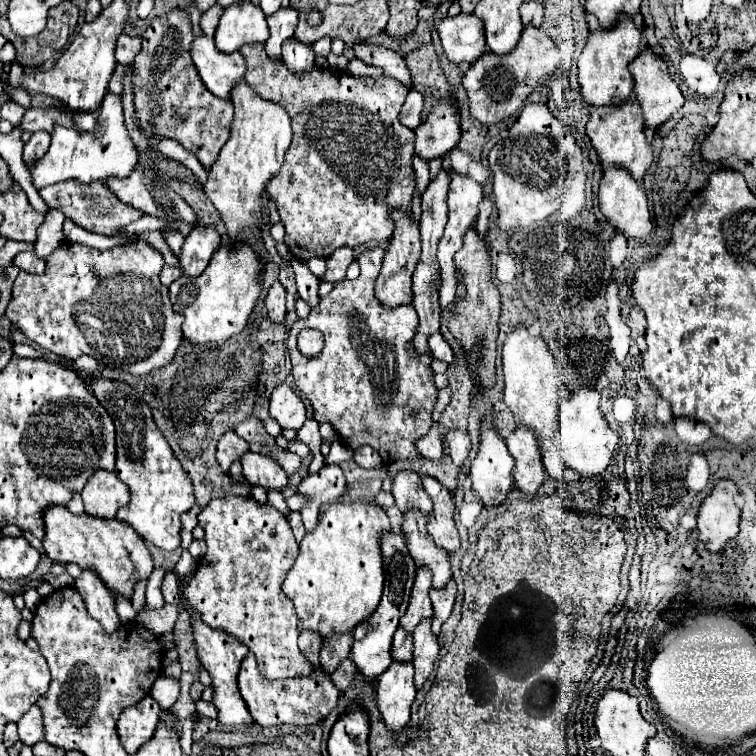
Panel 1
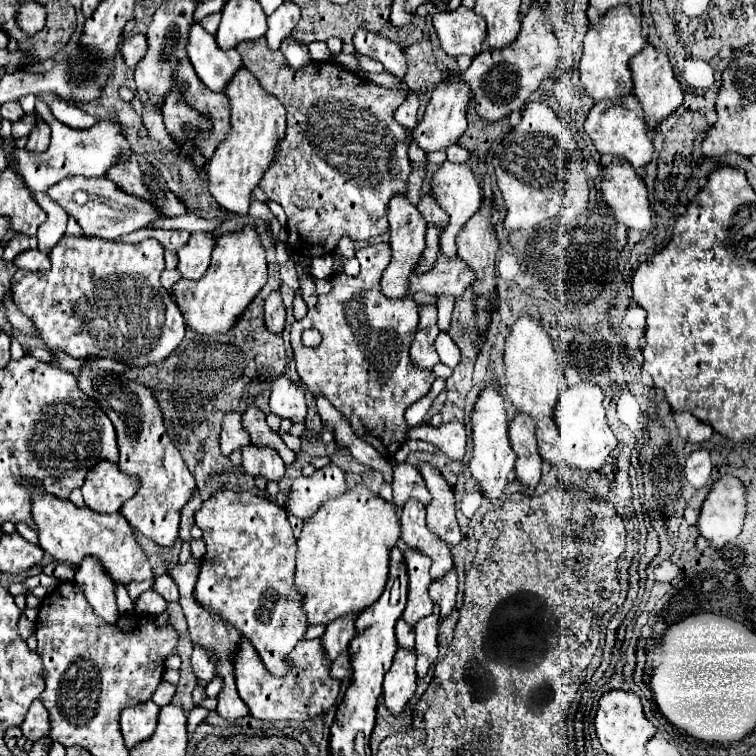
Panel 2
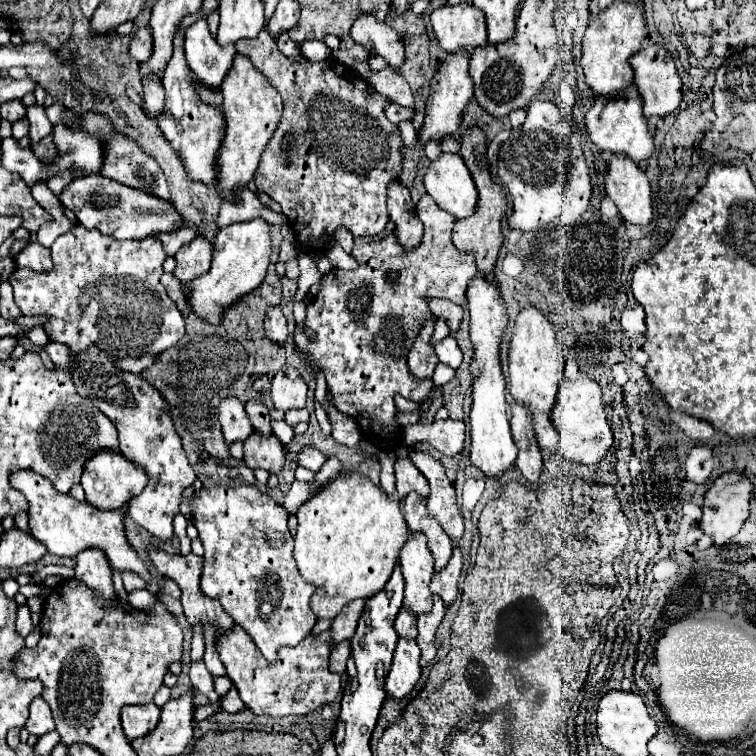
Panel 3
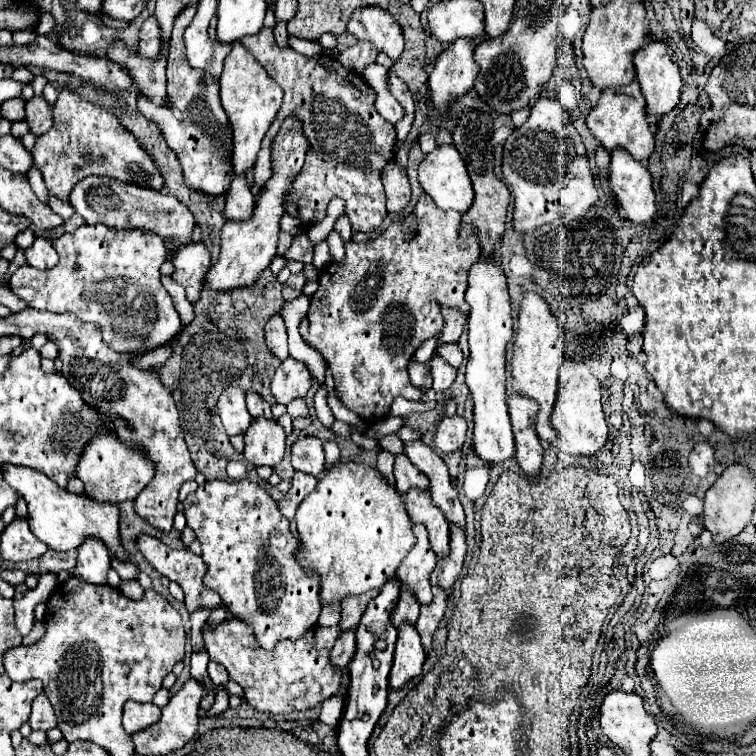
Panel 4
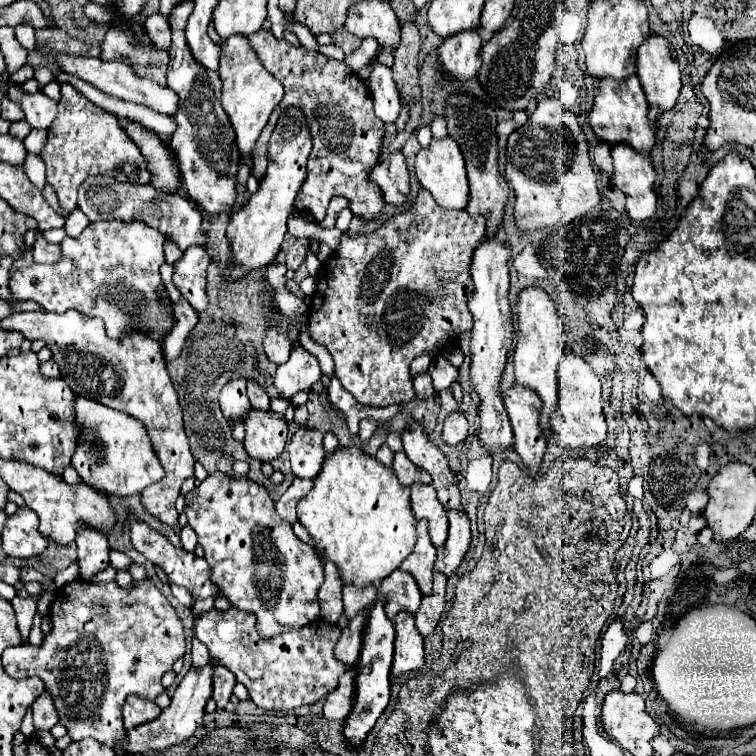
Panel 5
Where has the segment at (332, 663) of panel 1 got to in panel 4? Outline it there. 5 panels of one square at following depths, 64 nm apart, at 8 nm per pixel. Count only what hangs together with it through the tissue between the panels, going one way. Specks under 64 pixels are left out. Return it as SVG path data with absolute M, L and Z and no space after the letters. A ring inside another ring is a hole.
M372 590L372 592L366 592L366 594L360 594L360 596L348 596L342 600L342 618L338 622L340 626L340 632L346 632L348 628L356 628L368 602L378 594L378 590Z

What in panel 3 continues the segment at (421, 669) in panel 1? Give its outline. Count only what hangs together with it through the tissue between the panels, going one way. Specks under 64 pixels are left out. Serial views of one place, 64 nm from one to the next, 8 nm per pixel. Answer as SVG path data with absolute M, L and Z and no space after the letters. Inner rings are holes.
M434 596L434 606L428 614L422 614L416 622L418 626L418 646L422 650L420 654L420 666L424 668L434 656L436 656L436 646L434 646L434 634L442 622L442 616L444 616L444 602L440 600L440 596Z

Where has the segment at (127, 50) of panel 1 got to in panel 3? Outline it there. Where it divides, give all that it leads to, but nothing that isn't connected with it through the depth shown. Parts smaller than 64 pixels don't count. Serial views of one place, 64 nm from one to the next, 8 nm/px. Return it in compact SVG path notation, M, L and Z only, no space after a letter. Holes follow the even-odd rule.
M144 26L134 32L128 48L128 56L136 62L146 62L150 54L152 54L152 34L150 34L150 28Z

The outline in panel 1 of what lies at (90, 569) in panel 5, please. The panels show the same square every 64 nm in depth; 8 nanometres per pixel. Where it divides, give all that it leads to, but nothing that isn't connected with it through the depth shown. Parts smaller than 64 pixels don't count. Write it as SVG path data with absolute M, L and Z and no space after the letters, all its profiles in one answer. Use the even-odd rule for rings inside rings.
M84 570L74 586L84 600L88 614L102 624L104 632L108 634L116 632L116 628L120 626L120 620L114 610L114 596L108 592L108 588L104 588L104 584L94 576L94 572Z

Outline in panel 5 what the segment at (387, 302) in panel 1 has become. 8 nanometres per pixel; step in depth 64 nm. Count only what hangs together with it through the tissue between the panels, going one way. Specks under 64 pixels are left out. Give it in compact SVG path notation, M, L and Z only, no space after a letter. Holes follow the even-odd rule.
M394 152L390 154L384 162L380 162L374 170L372 170L372 180L382 188L384 192L384 200L388 204L400 206L408 200L408 192L410 192L410 182L408 182L408 170L406 170L406 160L402 156L402 152Z

